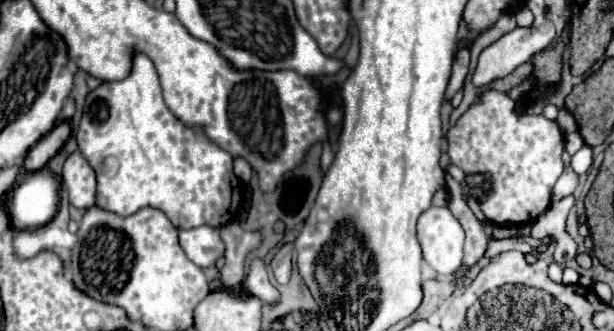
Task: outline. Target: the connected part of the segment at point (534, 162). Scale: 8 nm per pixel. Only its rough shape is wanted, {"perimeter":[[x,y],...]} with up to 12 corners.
{"perimeter":[[495,89],[447,133],[465,173],[493,175],[481,211],[533,223],[565,169],[557,121]]}

